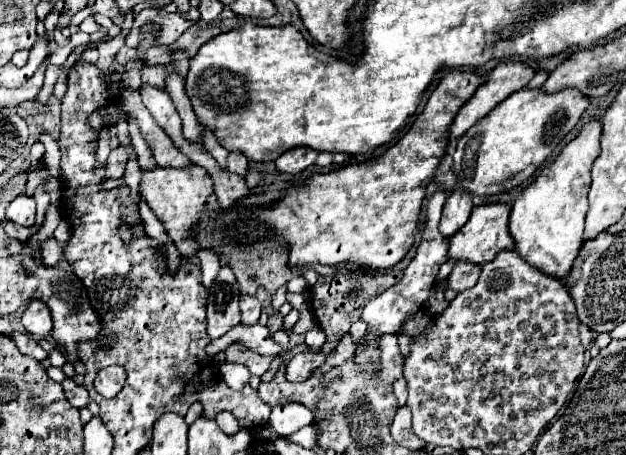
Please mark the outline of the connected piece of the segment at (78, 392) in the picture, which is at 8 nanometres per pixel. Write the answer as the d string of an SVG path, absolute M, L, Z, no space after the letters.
M64 379L62 387L64 387L64 393L66 393L66 397L68 397L68 401L70 401L70 405L72 405L72 407L76 407L76 409L88 407L90 397L88 397L88 391L86 391L84 387L76 385L76 383L74 383L74 381L70 381L70 379Z

